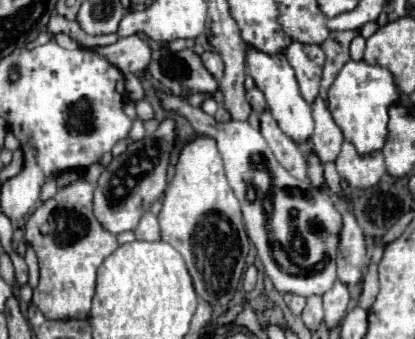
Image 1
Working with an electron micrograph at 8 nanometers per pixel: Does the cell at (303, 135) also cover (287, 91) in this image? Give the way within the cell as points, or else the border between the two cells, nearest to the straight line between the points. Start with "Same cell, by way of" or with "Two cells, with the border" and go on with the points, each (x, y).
Same cell, by way of (299, 111)

